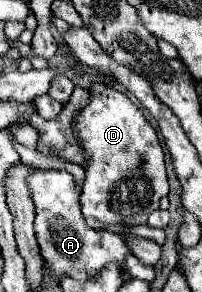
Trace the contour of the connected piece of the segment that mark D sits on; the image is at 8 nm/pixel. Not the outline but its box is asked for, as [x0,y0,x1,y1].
[74,82,168,226]

